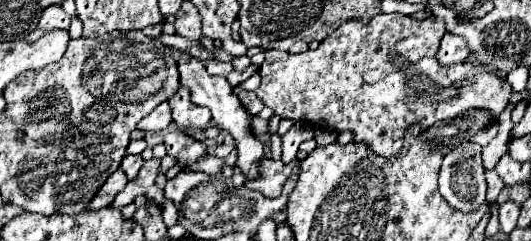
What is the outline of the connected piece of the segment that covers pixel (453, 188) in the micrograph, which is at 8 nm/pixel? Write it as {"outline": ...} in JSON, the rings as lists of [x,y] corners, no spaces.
{"outline":[[[461,143],[443,157],[439,191],[451,207],[463,213],[477,209],[485,201],[487,185],[479,143]]]}

